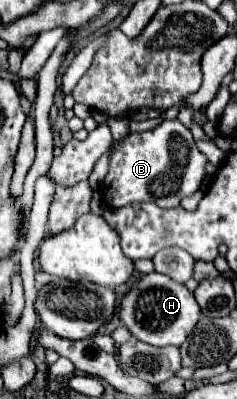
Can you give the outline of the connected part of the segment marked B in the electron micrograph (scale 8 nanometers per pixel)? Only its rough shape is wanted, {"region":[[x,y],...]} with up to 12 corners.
{"region":[[181,121],[115,143],[109,207],[161,209],[201,189],[209,159]]}

